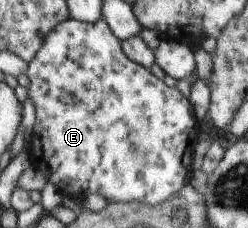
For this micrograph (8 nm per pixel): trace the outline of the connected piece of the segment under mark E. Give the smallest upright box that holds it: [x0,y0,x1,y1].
[27,18,198,206]

